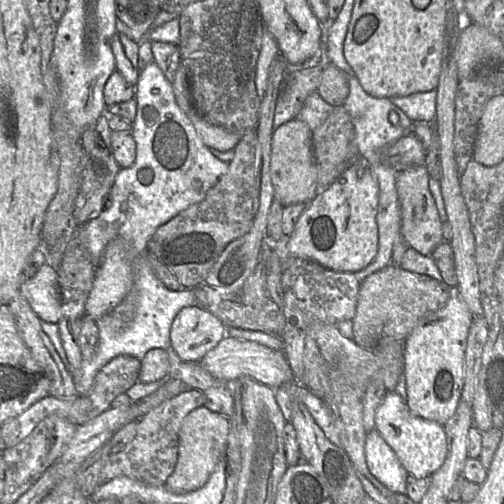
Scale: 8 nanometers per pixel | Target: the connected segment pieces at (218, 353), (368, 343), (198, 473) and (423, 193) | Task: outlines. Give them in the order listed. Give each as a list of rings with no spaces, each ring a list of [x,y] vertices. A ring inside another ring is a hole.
[[[225,336],[199,363],[215,379],[227,383],[242,377],[250,377],[274,389],[295,380],[294,373],[282,350],[275,350],[259,343],[242,341],[230,336]]]
[[[392,264],[372,273],[360,285],[356,314],[352,319],[353,340],[363,348],[376,348],[388,342],[405,341],[416,325],[427,315],[443,308],[457,287],[450,287],[444,281],[402,269]]]
[[[204,406],[190,412],[182,422],[178,458],[172,474],[165,483],[166,489],[175,494],[184,494],[203,487],[220,461],[226,457],[230,427],[230,418]]]
[[[425,165],[412,167],[397,173],[396,188],[401,214],[401,236],[409,247],[423,255],[431,255],[443,241],[442,222],[435,201],[429,191],[429,173]]]

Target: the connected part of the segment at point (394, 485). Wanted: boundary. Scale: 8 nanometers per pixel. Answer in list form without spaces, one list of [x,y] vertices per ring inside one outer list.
[[[376,428],[367,434],[365,456],[370,472],[380,483],[395,493],[406,495],[409,473]]]

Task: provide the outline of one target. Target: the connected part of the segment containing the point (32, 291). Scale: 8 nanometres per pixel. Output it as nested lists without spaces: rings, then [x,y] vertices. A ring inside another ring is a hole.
[[[44,264],[19,287],[19,293],[26,299],[41,321],[58,323],[61,318],[61,300],[56,270]]]

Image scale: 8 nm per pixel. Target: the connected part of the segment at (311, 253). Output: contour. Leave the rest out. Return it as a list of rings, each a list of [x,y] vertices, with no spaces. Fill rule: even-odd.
[[[359,155],[332,184],[320,190],[308,203],[288,236],[288,254],[339,272],[355,273],[365,268],[378,251],[378,192],[376,174]]]

